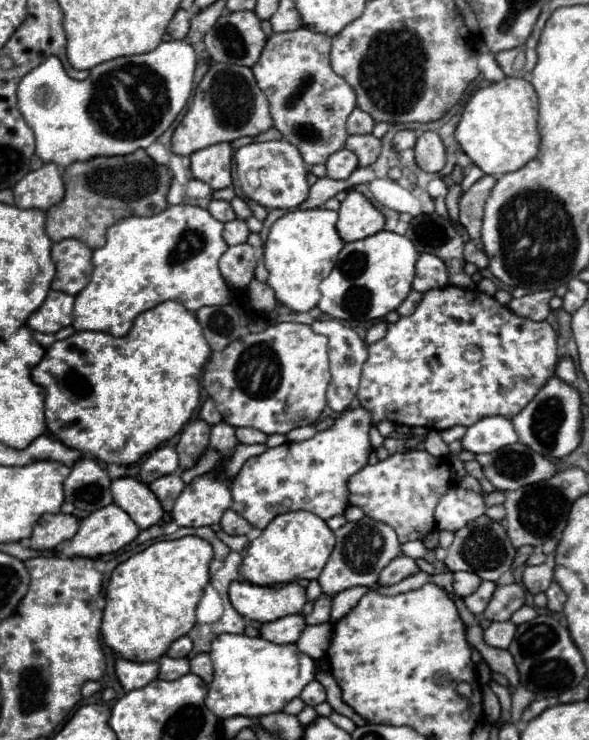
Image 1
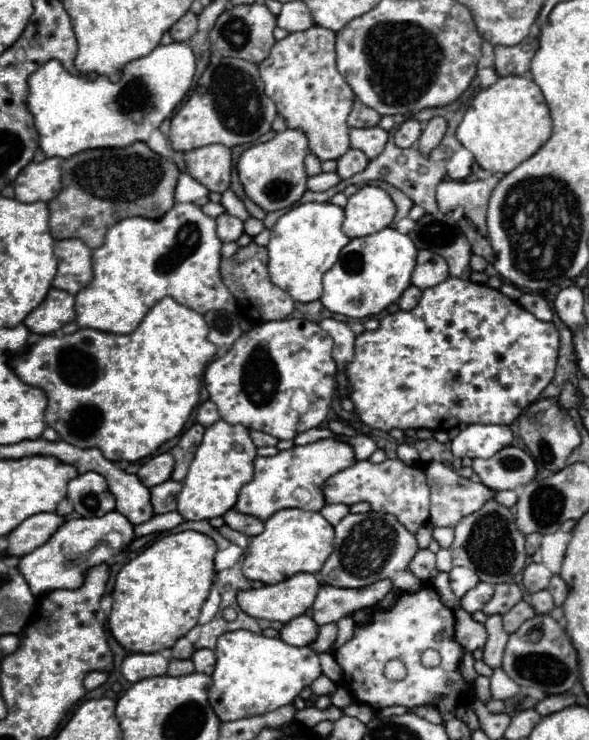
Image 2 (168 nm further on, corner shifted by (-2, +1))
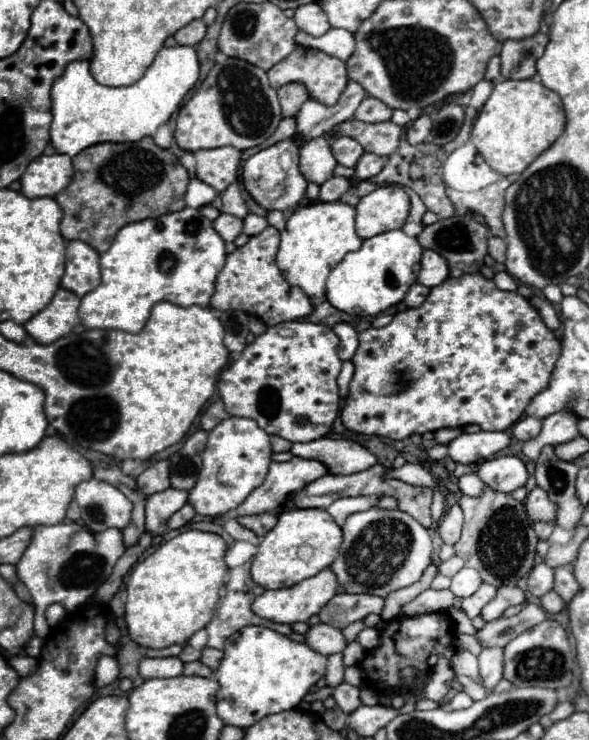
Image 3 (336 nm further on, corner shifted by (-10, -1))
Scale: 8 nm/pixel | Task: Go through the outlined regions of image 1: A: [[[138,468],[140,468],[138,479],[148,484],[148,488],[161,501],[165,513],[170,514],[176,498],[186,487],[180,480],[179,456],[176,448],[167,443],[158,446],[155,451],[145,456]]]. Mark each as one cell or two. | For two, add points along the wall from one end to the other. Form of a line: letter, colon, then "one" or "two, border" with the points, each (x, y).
A: two, border (178, 472), (162, 474), (148, 484)

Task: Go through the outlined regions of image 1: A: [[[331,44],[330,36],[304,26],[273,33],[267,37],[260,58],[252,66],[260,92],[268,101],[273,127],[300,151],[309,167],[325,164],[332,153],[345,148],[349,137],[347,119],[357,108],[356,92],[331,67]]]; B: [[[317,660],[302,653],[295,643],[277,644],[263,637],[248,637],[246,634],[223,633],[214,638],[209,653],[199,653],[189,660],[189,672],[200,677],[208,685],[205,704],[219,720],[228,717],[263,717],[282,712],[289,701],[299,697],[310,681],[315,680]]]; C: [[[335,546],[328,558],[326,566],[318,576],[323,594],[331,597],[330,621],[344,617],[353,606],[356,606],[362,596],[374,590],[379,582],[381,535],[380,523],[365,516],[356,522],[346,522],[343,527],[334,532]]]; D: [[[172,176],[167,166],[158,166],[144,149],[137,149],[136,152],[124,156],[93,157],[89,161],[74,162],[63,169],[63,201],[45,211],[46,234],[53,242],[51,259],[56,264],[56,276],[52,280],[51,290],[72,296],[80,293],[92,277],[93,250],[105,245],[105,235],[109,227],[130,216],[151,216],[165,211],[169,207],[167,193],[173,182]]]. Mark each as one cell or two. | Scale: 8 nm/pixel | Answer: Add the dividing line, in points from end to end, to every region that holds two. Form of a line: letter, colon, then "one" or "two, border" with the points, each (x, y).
A: one
B: two, border (209, 653), (213, 672), (208, 684)
C: two, border (371, 589), (366, 585), (357, 585), (330, 596)
D: two, border (53, 242), (69, 237), (77, 238), (92, 250)

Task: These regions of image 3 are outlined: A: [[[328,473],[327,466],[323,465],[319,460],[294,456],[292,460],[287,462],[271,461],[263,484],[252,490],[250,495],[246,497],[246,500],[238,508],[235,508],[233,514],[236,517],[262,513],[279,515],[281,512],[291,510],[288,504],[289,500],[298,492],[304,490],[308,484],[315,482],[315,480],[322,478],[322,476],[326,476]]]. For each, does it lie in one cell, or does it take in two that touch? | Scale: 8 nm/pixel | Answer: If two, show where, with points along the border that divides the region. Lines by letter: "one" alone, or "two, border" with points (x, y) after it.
A: one

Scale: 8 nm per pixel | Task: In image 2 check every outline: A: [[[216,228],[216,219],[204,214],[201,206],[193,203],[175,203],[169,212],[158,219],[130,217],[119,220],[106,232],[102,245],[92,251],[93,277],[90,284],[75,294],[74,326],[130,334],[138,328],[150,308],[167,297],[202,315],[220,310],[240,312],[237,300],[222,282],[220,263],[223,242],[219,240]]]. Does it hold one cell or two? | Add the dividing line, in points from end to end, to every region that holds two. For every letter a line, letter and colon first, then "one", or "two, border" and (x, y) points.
A: one

